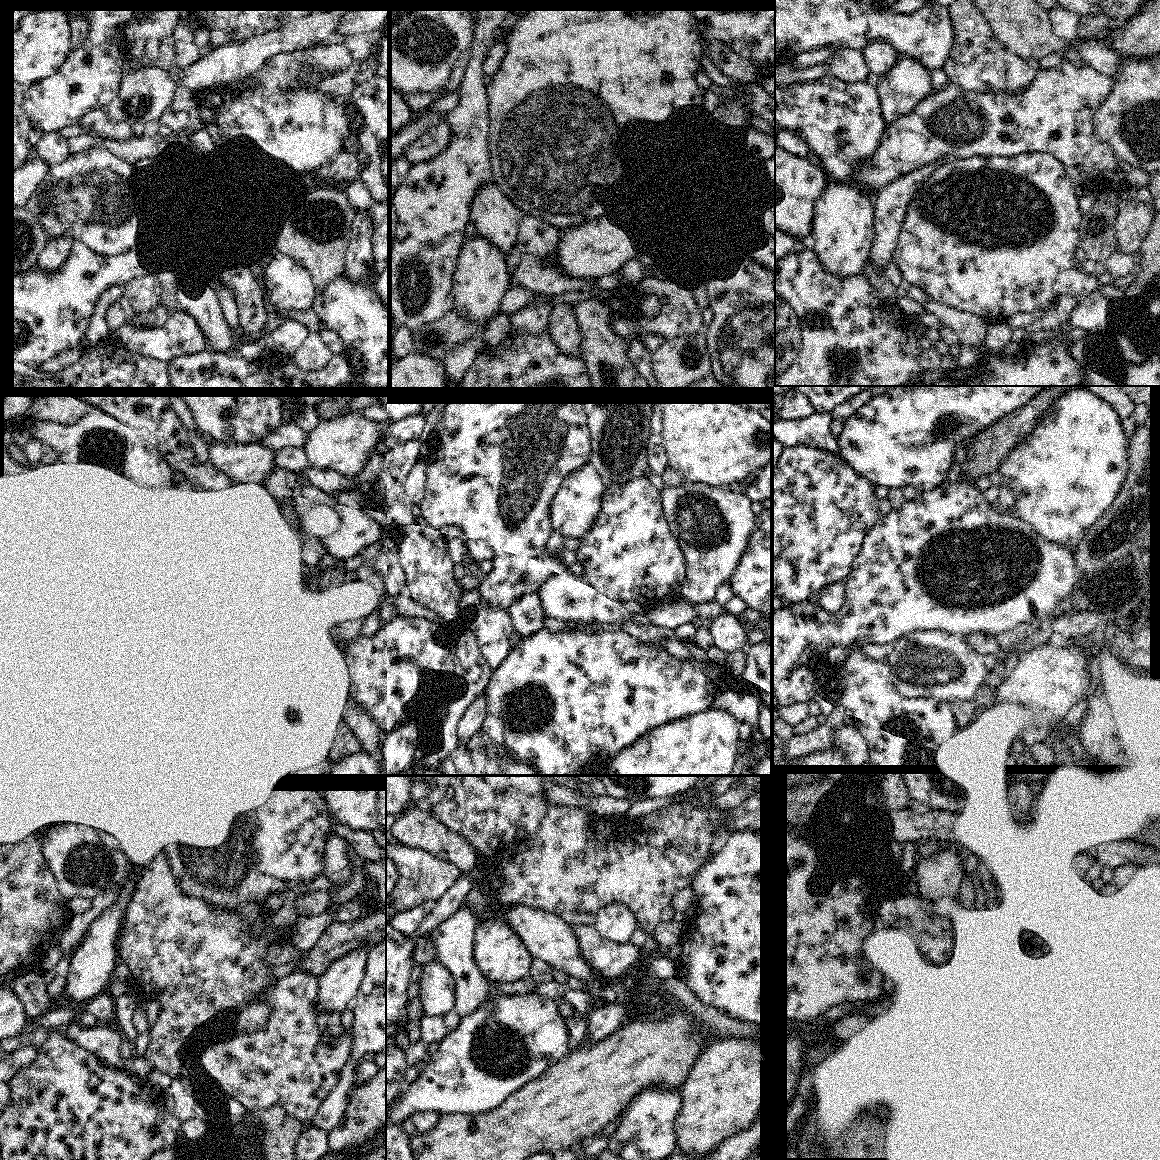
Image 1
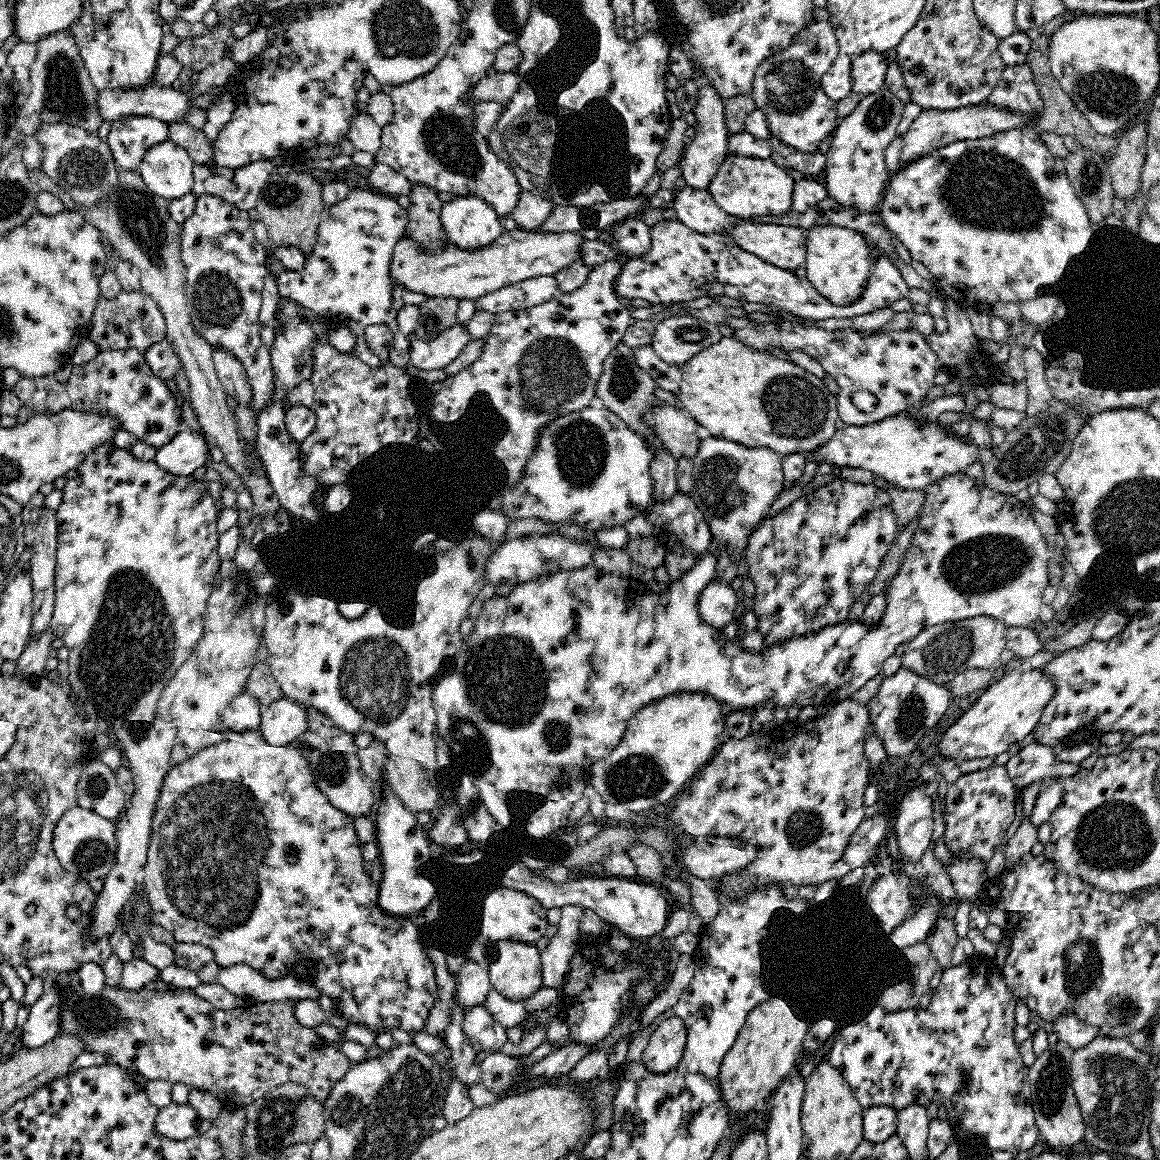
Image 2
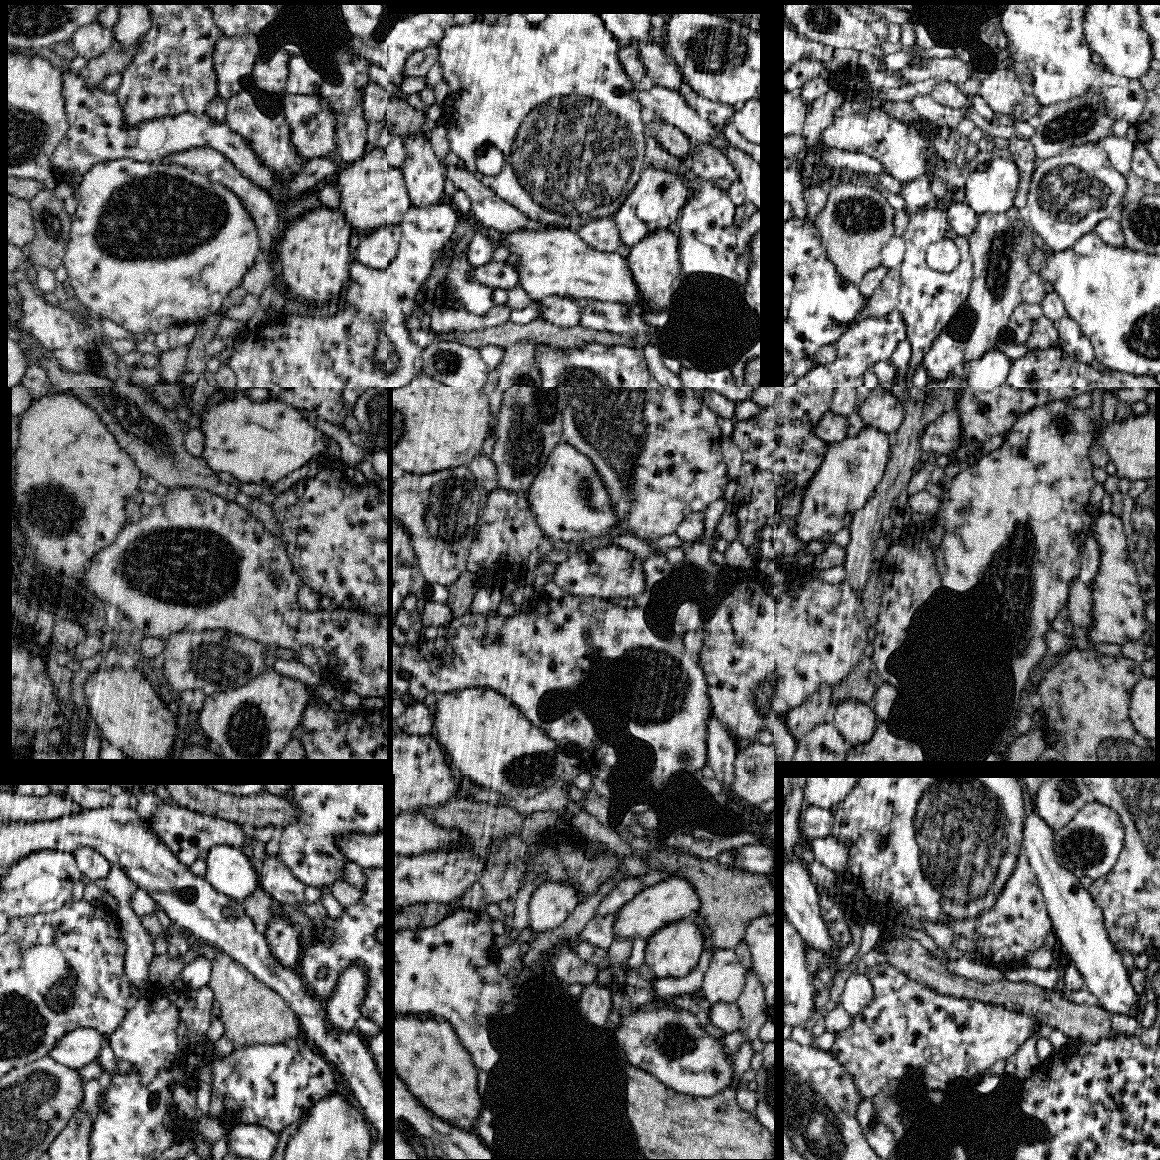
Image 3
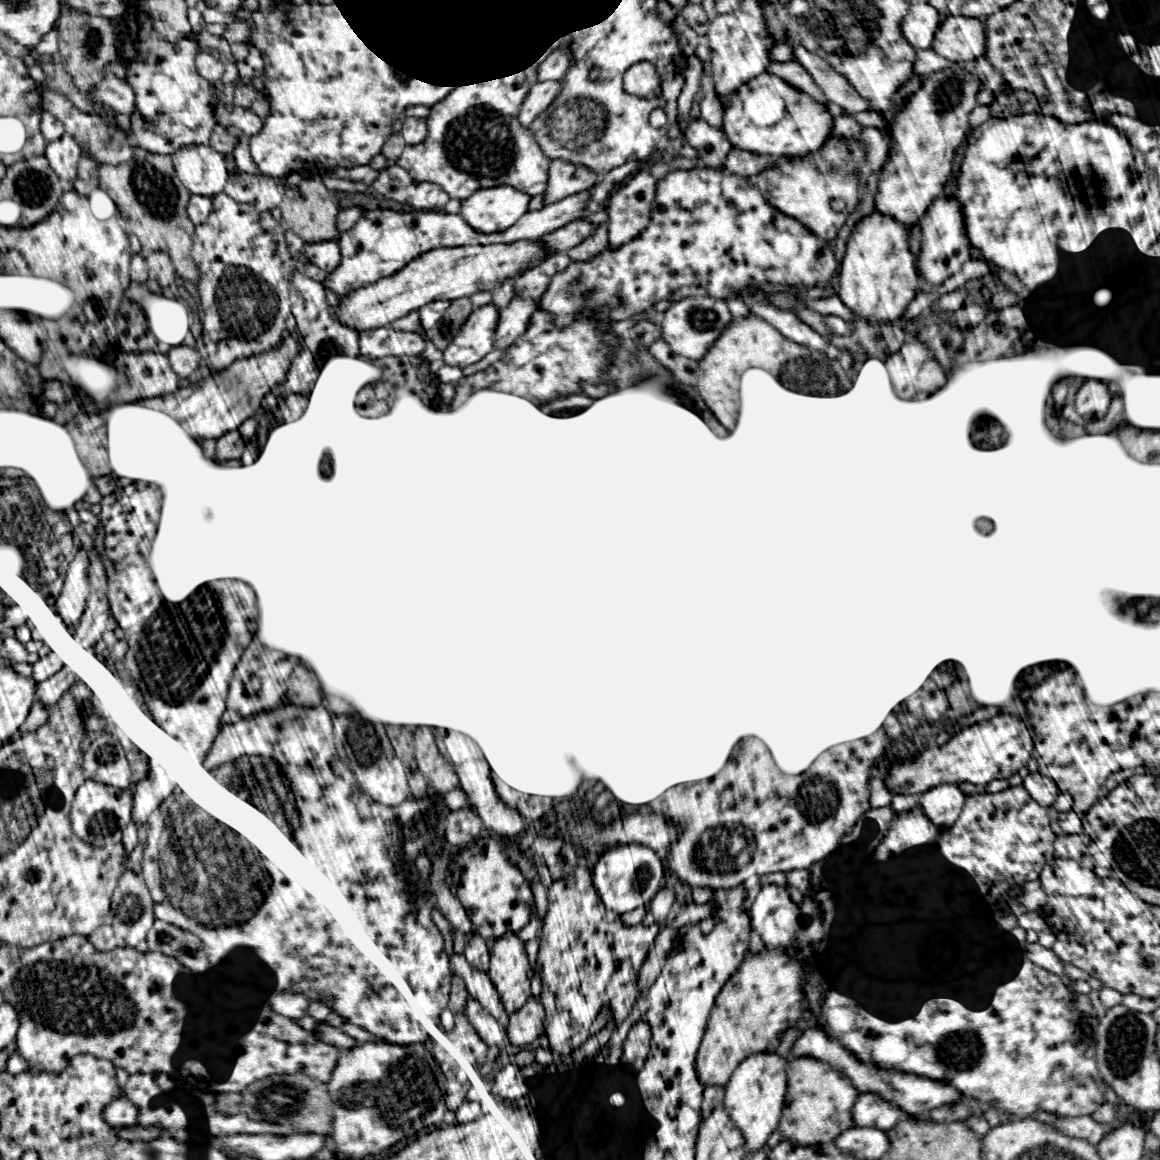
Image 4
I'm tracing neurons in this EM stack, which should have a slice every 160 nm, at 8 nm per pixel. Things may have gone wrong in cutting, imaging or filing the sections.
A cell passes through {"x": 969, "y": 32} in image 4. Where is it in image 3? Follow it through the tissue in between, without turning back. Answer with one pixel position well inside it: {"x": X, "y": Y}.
{"x": 268, "y": 74}

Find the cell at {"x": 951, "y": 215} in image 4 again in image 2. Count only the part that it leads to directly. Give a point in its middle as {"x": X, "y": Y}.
{"x": 690, "y": 264}

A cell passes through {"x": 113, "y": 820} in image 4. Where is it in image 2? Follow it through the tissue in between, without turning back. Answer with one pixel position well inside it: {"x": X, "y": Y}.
{"x": 83, "y": 842}

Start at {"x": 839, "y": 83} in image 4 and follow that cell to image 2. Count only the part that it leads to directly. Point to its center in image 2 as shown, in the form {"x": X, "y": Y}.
{"x": 809, "y": 164}

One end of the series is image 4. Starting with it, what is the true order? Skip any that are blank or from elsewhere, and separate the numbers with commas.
4, 2, 3, 1

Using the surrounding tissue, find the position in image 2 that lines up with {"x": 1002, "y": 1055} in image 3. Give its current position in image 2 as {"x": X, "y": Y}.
{"x": 178, "y": 1066}

